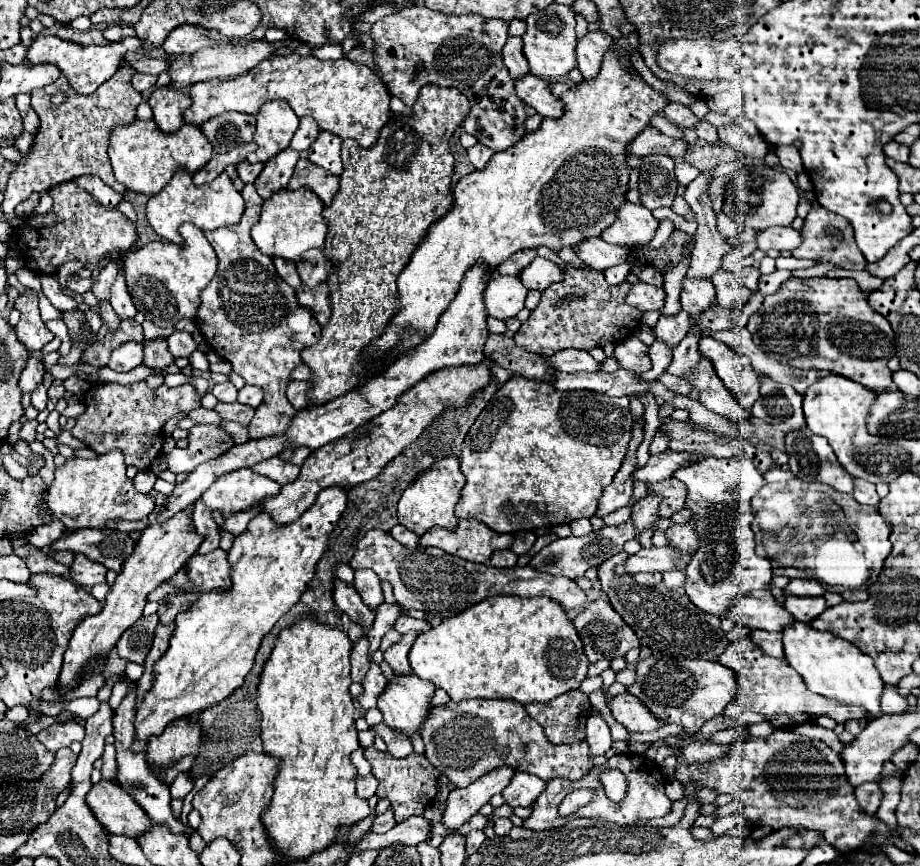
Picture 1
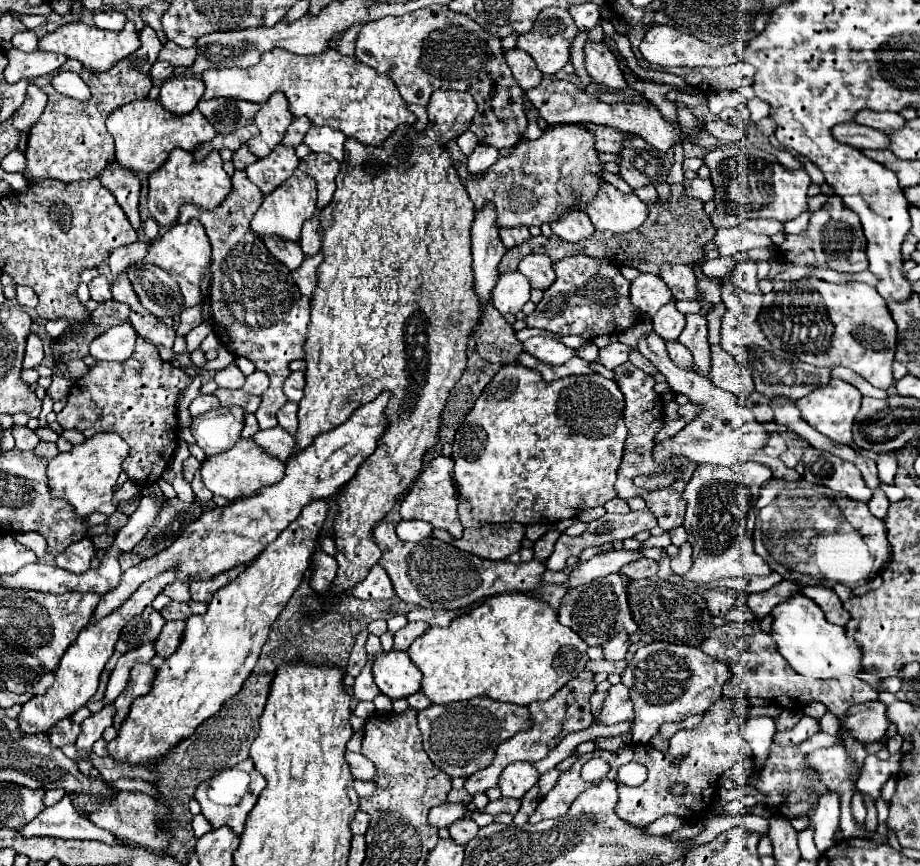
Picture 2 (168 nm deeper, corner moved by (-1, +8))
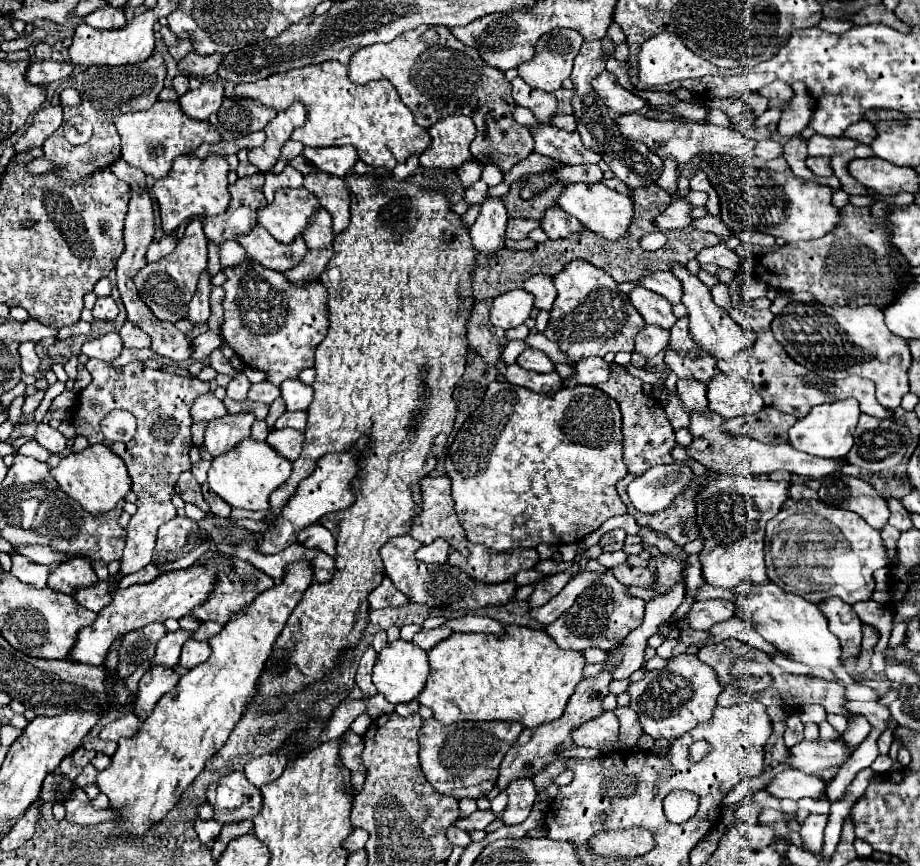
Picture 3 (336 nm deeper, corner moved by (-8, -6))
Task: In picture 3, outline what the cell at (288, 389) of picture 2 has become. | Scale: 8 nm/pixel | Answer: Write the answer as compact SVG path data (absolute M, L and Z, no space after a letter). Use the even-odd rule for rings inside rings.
M299 378L281 382L281 396L285 400L287 410L307 410L313 400L313 388L303 384Z

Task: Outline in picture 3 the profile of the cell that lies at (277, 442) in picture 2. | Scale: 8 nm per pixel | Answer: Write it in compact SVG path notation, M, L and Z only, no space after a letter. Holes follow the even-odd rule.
M283 428L283 430L271 430L267 436L267 444L273 446L277 452L283 452L287 460L297 460L301 446L303 446L303 434L293 430L293 428Z

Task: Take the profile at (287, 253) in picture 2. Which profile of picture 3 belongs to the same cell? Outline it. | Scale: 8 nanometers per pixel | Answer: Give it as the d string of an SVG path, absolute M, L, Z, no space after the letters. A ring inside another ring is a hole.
M255 224L249 234L239 234L237 242L257 264L277 272L293 268L307 252L307 244L301 234L291 244L281 244L265 228L261 228L261 224Z

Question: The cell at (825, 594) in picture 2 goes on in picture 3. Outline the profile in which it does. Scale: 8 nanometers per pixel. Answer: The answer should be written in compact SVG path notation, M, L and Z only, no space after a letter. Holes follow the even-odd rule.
M829 598L825 604L819 606L829 622L829 630L839 638L843 654L841 662L853 658L861 652L861 620L853 612L853 608L839 598Z

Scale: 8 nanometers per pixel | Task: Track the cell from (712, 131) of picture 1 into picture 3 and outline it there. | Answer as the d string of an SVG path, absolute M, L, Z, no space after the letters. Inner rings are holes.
M757 140L757 158L761 160L775 160L783 156L783 146L775 140Z

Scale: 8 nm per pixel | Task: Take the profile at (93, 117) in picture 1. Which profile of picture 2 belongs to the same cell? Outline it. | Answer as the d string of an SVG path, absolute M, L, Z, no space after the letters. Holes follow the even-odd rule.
M144 26L140 32L142 46L126 60L118 62L118 66L112 66L106 74L90 74L80 62L68 60L62 70L72 70L76 72L86 86L92 92L92 98L88 102L80 102L74 98L58 96L50 84L52 76L40 76L34 78L32 82L48 94L48 104L40 116L40 120L34 124L30 130L28 138L28 150L26 154L26 168L24 168L24 178L30 182L54 178L62 182L74 182L74 180L88 180L96 178L104 168L114 164L114 142L104 128L104 120L108 114L112 114L116 108L130 104L134 100L146 98L146 94L152 88L152 82L148 78L148 68L156 62L156 56L162 48L156 30L150 26Z

